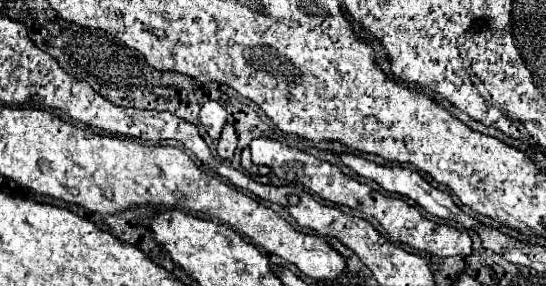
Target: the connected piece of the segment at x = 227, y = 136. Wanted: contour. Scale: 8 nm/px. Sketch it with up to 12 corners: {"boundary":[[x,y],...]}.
{"boundary":[[225,125],[217,143],[217,155],[231,159],[237,147],[233,125]]}

